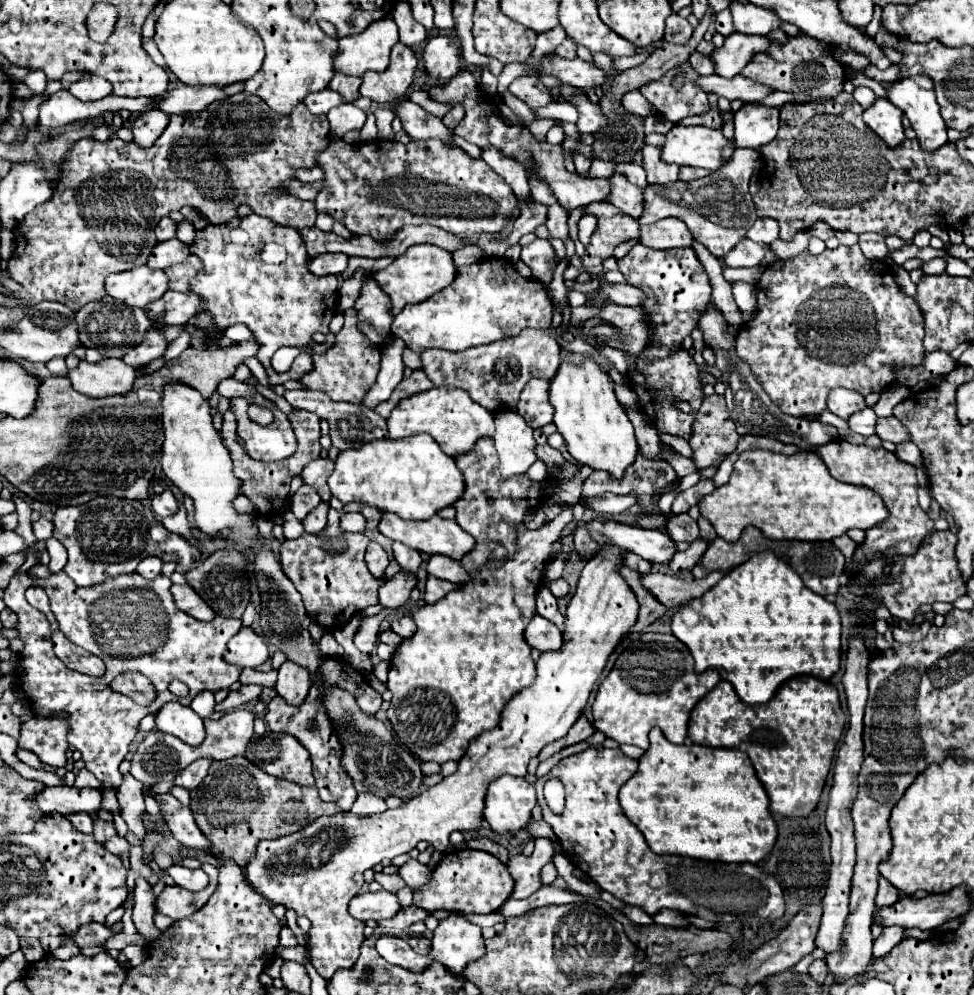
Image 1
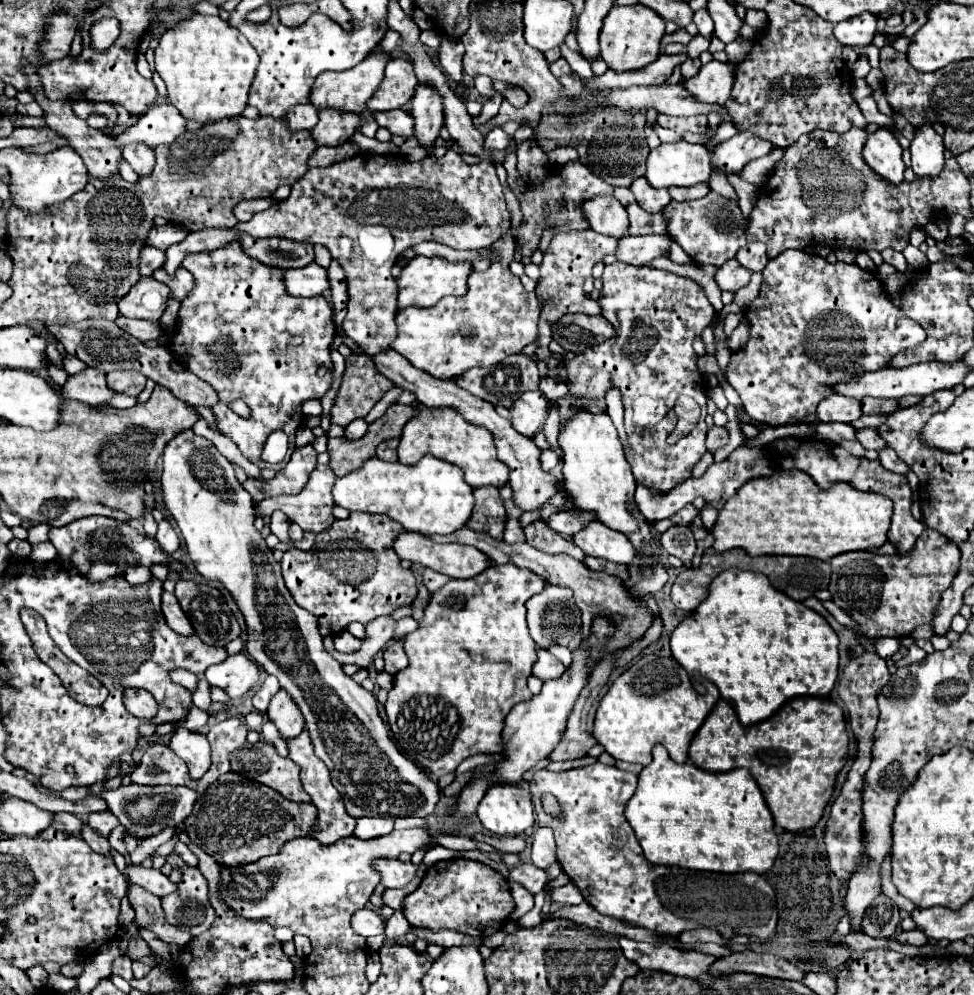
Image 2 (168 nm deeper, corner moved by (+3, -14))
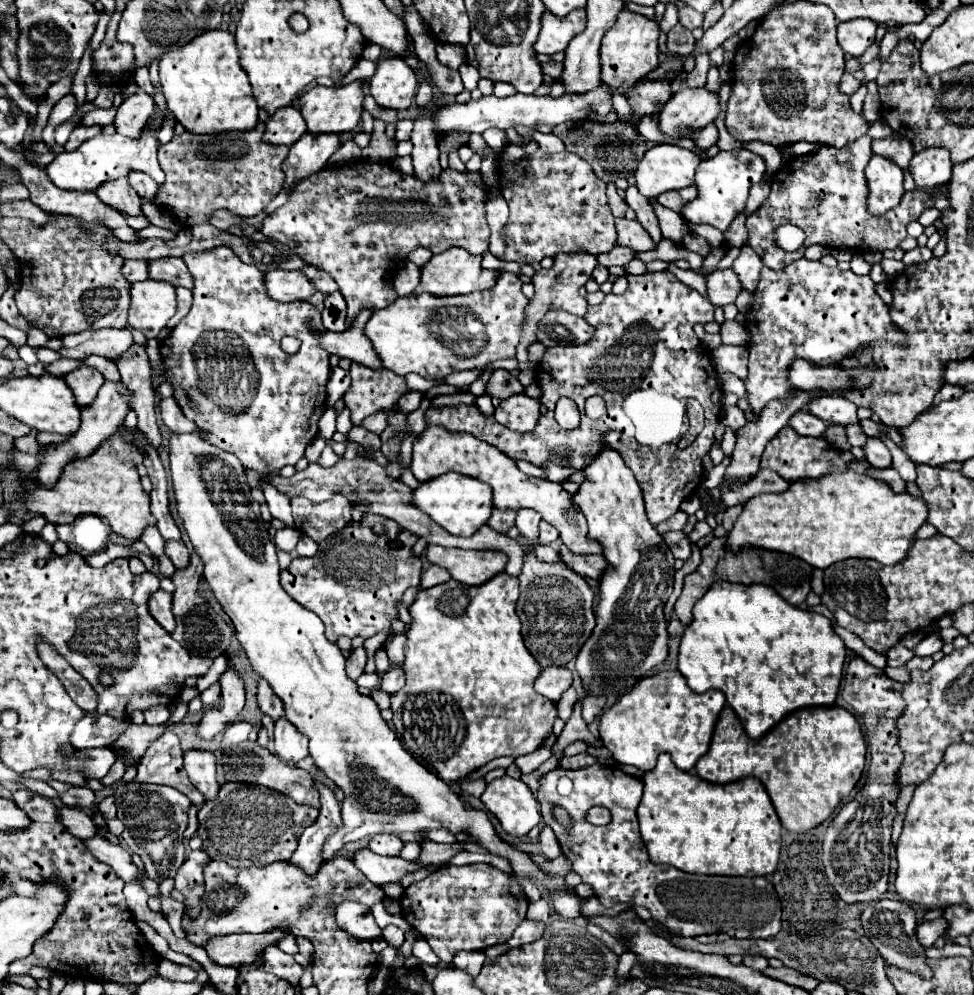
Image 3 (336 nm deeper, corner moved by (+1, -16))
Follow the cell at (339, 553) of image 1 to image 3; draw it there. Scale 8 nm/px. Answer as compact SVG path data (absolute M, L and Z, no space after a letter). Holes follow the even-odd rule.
M367 514L361 522L351 522L341 532L323 540L315 556L295 558L289 564L289 568L281 572L281 586L293 600L297 600L301 606L315 612L323 620L329 642L337 642L339 636L349 636L349 638L361 636L367 640L379 634L381 630L389 628L391 620L397 618L395 606L399 598L403 596L403 592L411 586L421 584L423 562L411 552L415 542L417 542L417 536L401 528L395 520Z

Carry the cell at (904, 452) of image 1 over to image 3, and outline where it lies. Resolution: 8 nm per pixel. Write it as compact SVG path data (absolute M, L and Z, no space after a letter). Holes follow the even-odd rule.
M869 438L867 444L863 446L865 458L869 460L871 466L875 468L889 468L891 466L891 452L879 438Z

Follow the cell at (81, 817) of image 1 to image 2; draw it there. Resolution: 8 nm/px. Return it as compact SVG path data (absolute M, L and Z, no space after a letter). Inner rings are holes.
M59 812L55 814L55 822L51 824L55 830L61 830L65 834L71 836L81 836L81 828L83 828L83 820L77 818L75 814L67 814L67 812Z

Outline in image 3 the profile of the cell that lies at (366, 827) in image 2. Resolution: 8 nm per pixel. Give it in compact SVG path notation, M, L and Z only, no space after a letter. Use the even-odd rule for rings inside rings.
M381 834L381 836L373 836L373 840L367 846L373 852L383 854L383 856L399 856L403 848L403 840L395 834Z

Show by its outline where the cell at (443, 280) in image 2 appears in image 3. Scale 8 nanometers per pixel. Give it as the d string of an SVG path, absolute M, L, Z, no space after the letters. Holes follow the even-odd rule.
M449 248L437 256L433 256L421 268L421 282L415 292L433 292L435 296L453 296L453 294L471 294L475 290L493 288L501 270L485 270L481 266L483 256L473 256L465 248Z

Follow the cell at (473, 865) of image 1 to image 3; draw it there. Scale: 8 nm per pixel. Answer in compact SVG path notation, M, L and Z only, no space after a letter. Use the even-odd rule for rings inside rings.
M469 864L469 866L441 866L437 872L429 874L425 880L413 882L405 888L401 896L401 914L403 918L429 942L433 952L445 962L453 966L453 956L459 950L487 950L495 944L505 944L513 930L525 920L529 900L525 896L523 886L517 882L515 876L505 874L489 864Z

